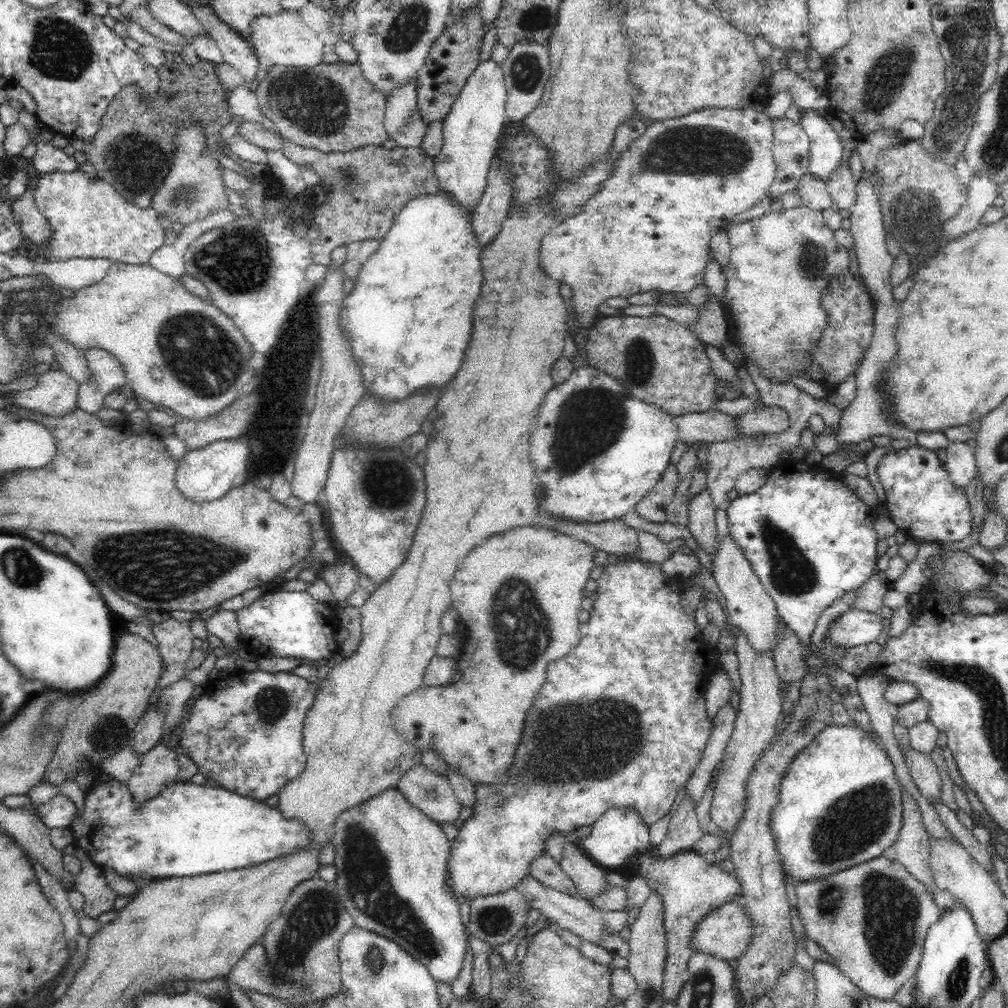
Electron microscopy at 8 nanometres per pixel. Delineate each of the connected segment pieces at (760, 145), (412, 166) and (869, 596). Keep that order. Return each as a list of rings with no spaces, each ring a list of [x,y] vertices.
[[[704,106],[701,109],[696,109],[691,113],[660,119],[646,126],[644,134],[640,138],[633,140],[628,148],[620,154],[619,160],[616,163],[615,170],[611,171],[610,176],[600,184],[600,190],[590,200],[580,208],[580,212],[574,217],[558,222],[550,234],[546,235],[541,240],[539,246],[539,264],[544,268],[543,272],[553,280],[560,283],[568,284],[572,289],[572,302],[576,315],[578,315],[578,334],[574,336],[574,342],[577,347],[579,356],[572,360],[573,368],[584,367],[588,365],[587,357],[585,356],[585,342],[590,328],[594,324],[594,318],[598,314],[598,305],[614,298],[621,296],[628,298],[632,294],[640,294],[650,290],[661,290],[661,292],[688,292],[703,283],[704,271],[709,261],[709,244],[712,236],[724,231],[726,226],[732,225],[732,219],[741,212],[749,211],[760,199],[764,197],[775,179],[776,167],[775,160],[772,154],[773,142],[773,124],[770,117],[762,112],[756,112],[754,108],[746,108],[740,110],[736,108],[712,107]]]
[[[245,120],[238,122],[238,134],[243,136],[246,141],[263,148],[266,152],[281,150],[294,164],[314,168],[319,180],[326,184],[325,196],[328,196],[330,202],[321,205],[326,206],[328,210],[312,214],[312,224],[318,226],[318,232],[322,234],[318,238],[312,237],[311,251],[314,264],[322,264],[328,267],[330,254],[338,246],[347,245],[350,242],[362,242],[363,240],[384,240],[395,222],[396,215],[400,214],[404,205],[420,194],[436,194],[438,190],[441,190],[439,180],[435,175],[434,159],[424,153],[422,147],[402,147],[386,150],[386,148],[380,148],[380,145],[364,145],[348,151],[324,153],[320,149],[296,145],[296,143],[292,143],[284,137],[280,137],[280,135],[274,135],[273,131],[266,129],[262,123],[246,122]]]
[[[884,572],[874,574],[856,589],[851,608],[862,612],[880,613],[883,609],[884,595],[892,588],[892,582],[886,579]]]

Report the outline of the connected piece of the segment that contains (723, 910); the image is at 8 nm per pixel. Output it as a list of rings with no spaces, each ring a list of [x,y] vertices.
[[[734,902],[722,903],[702,918],[692,934],[692,951],[734,962],[752,938],[752,923]]]

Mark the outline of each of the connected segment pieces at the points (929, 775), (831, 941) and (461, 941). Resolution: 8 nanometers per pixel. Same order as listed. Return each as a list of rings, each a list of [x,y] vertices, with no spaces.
[[[914,749],[904,750],[906,766],[917,788],[930,804],[940,798],[941,779],[930,754]]]
[[[883,855],[878,858],[873,858],[870,862],[863,862],[852,866],[852,868],[846,868],[846,870],[840,871],[836,874],[830,874],[822,878],[816,878],[816,880],[808,882],[796,882],[795,891],[797,895],[797,910],[798,917],[800,917],[800,923],[804,925],[806,930],[806,936],[814,941],[821,949],[832,957],[833,965],[840,970],[840,972],[848,977],[854,985],[860,989],[867,996],[876,998],[878,1000],[890,1000],[895,998],[896,992],[902,988],[902,986],[910,979],[914,978],[919,968],[920,959],[923,956],[923,946],[928,933],[928,929],[931,928],[937,921],[941,920],[943,910],[939,909],[934,903],[934,897],[932,893],[926,890],[924,883],[921,883],[916,879],[912,873],[906,870],[906,867],[899,863],[897,860],[893,861],[887,859]]]
[[[388,786],[358,806],[342,811],[335,818],[332,831],[337,893],[355,926],[398,944],[416,961],[427,966],[432,980],[452,986],[462,969],[468,946],[459,905],[447,888],[447,862],[452,842],[446,839],[440,824],[412,806],[398,787]]]

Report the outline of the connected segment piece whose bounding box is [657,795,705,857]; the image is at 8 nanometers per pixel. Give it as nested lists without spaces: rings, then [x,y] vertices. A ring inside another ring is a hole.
[[[686,795],[679,804],[675,815],[671,816],[666,836],[658,843],[657,852],[660,854],[660,857],[669,857],[670,855],[680,853],[681,851],[692,851],[695,842],[698,842],[704,834],[705,832],[702,830],[701,824],[697,819],[694,801],[692,801],[690,795]]]

